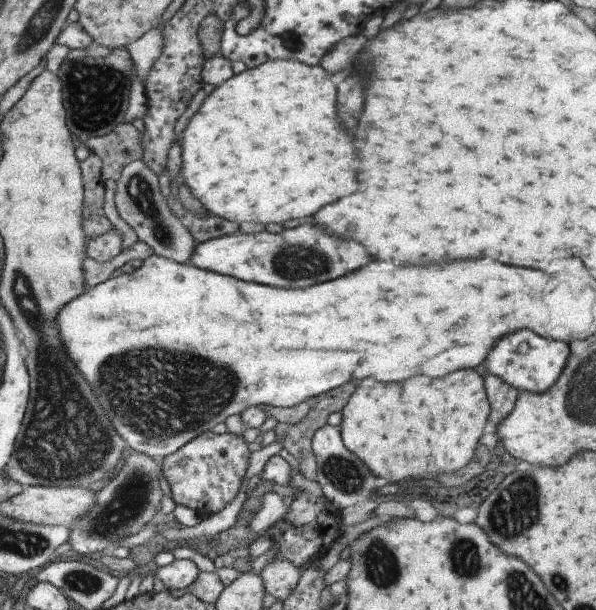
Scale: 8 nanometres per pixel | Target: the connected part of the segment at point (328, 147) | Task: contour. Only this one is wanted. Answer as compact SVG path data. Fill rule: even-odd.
M274 59L264 61L254 68L245 69L239 74L232 75L228 80L215 86L213 90L204 98L195 114L191 116L187 124L181 131L179 141L181 146L180 174L183 184L188 186L190 194L202 204L202 208L208 215L220 217L227 221L240 224L241 222L256 222L256 224L281 224L290 225L297 223L298 216L310 216L314 214L320 206L342 198L344 194L350 194L356 190L356 154L352 150L352 138L340 128L336 122L336 112L334 112L334 96L336 88L330 80L330 74L324 72L320 67L308 66L298 61Z

